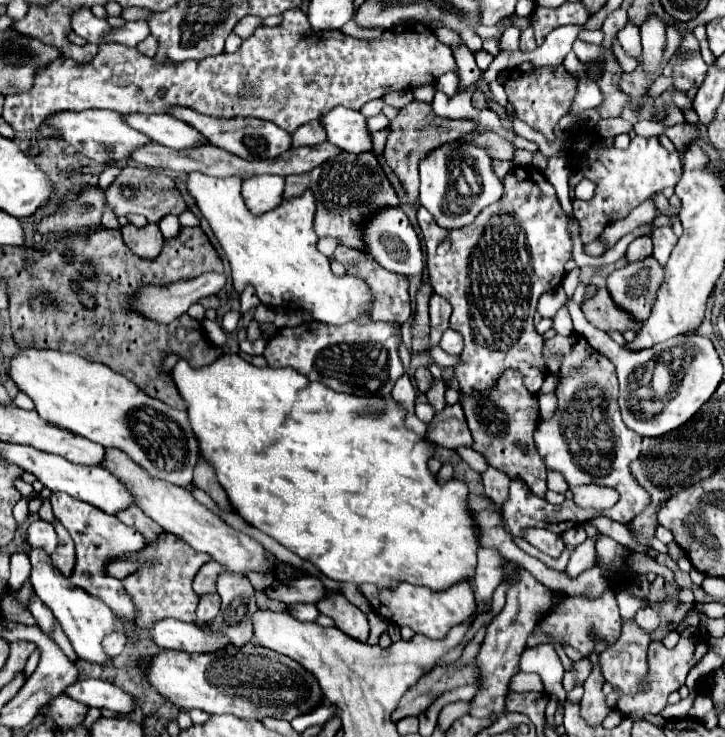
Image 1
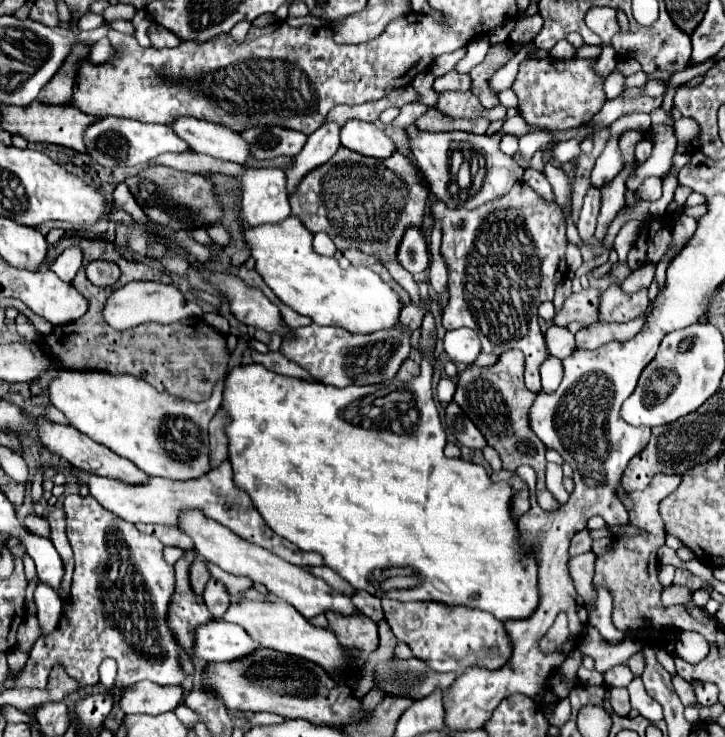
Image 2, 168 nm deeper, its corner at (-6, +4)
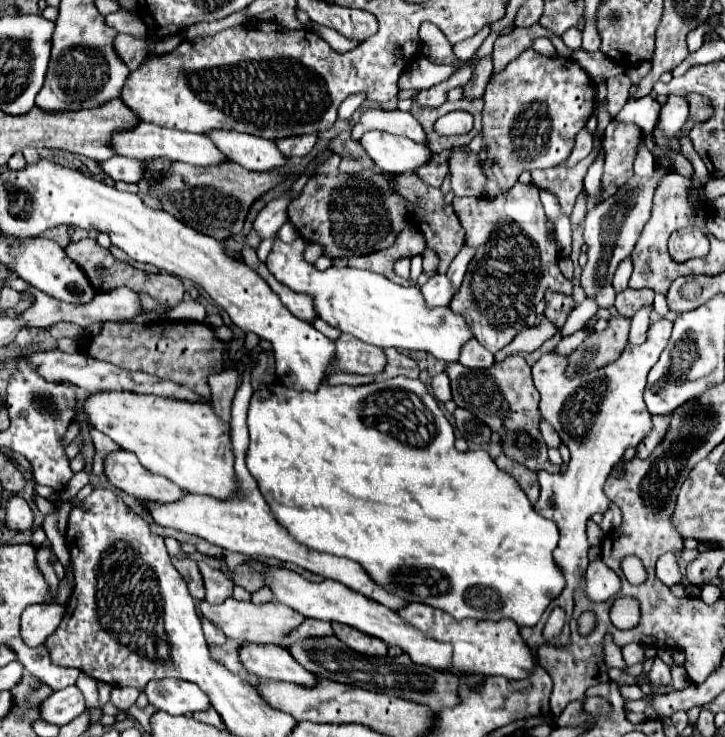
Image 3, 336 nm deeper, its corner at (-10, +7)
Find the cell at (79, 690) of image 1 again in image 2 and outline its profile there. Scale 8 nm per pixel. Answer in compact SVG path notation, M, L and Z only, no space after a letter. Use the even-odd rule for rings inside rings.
M138 682L122 690L118 706L124 714L162 714L182 704L182 686L160 686L154 682Z

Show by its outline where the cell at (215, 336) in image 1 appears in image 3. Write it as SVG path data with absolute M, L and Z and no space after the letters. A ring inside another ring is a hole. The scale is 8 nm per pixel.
M257 345L250 355L248 369L244 373L242 385L234 395L232 401L232 449L234 449L234 457L236 457L236 479L238 479L238 495L230 501L218 501L214 497L204 497L204 495L196 495L196 493L188 493L186 497L182 497L182 501L176 501L176 505L146 505L152 519L162 525L162 527L172 527L190 535L198 535L202 539L206 539L212 545L218 545L226 551L234 551L234 553L242 553L246 557L268 557L268 559L278 559L284 563L294 563L306 571L312 571L316 575L322 575L324 579L334 579L344 583L346 587L362 593L364 597L382 603L384 607L392 609L392 611L400 611L402 607L408 605L406 599L388 593L386 589L382 589L380 585L376 585L370 575L362 569L362 565L358 565L356 561L350 559L340 559L328 553L320 553L320 551L312 551L306 545L298 543L292 539L292 535L276 521L274 513L270 511L268 503L264 501L262 493L256 489L258 483L254 481L254 477L248 473L246 469L246 451L248 451L248 427L246 427L246 411L248 411L248 403L252 397L252 385L250 385L250 369L254 366L257 357L261 353L261 347Z

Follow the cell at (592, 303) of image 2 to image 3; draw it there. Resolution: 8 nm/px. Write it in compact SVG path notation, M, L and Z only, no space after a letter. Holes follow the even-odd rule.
M546 291L544 301L546 301L546 311L544 311L544 315L546 315L556 327L562 327L564 321L566 321L566 317L568 317L570 311L574 309L572 297L566 297L564 293Z

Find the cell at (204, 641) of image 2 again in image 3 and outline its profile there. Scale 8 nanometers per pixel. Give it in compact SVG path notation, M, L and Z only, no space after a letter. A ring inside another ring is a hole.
M248 643L238 653L244 669L262 679L288 681L302 687L314 687L318 683L318 675L306 671L286 649L278 645Z

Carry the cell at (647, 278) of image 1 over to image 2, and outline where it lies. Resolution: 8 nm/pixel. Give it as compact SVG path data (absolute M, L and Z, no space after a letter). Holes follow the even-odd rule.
M612 282L600 298L600 322L630 322L646 312L650 306L648 288L638 292L624 292L620 284Z

